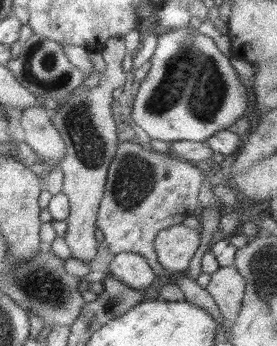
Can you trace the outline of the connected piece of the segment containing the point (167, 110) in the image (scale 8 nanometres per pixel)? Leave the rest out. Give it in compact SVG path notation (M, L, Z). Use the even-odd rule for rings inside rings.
M191 26L172 30L159 30L157 45L151 56L150 70L140 82L140 88L132 106L131 117L150 138L160 140L160 144L175 140L204 142L219 130L232 126L238 118L244 116L248 108L247 88L236 77L236 70L216 47L208 35L201 34Z

